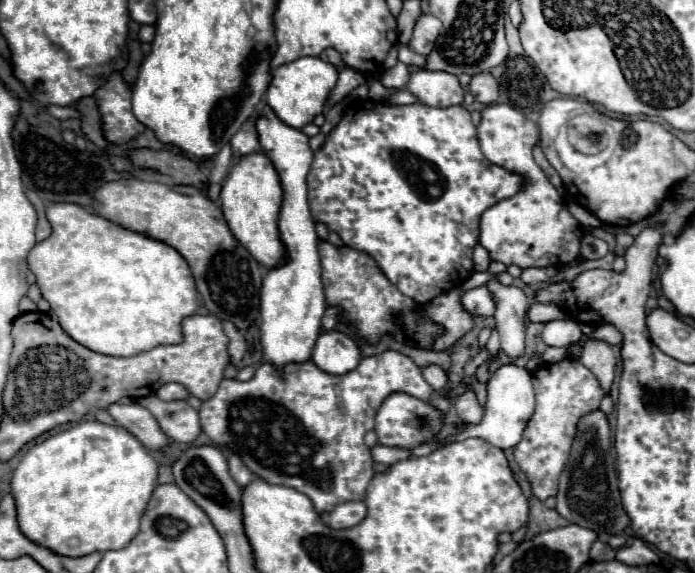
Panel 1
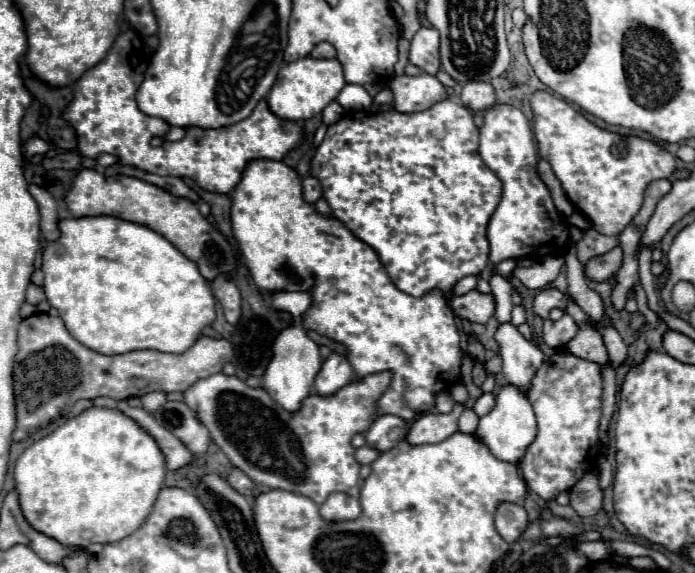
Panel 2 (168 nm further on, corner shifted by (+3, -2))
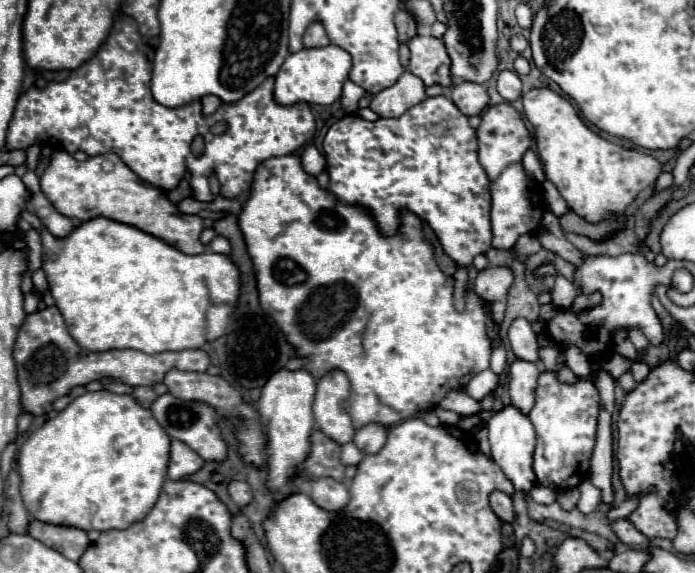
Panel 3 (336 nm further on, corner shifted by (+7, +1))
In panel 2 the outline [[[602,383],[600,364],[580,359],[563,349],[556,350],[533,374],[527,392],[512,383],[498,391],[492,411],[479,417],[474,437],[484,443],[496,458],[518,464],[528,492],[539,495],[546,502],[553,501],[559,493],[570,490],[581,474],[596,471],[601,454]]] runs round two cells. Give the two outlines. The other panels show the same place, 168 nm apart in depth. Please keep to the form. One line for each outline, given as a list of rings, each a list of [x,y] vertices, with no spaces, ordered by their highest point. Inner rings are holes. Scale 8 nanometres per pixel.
[[[563,349],[544,360],[533,374],[526,396],[536,416],[537,435],[518,464],[528,492],[553,501],[559,493],[570,490],[581,474],[596,471],[601,454],[602,383],[600,364]]]
[[[507,383],[495,395],[496,404],[490,413],[479,417],[474,437],[486,445],[491,453],[501,461],[519,464],[526,448],[534,442],[537,435],[536,416],[528,396],[520,386]]]

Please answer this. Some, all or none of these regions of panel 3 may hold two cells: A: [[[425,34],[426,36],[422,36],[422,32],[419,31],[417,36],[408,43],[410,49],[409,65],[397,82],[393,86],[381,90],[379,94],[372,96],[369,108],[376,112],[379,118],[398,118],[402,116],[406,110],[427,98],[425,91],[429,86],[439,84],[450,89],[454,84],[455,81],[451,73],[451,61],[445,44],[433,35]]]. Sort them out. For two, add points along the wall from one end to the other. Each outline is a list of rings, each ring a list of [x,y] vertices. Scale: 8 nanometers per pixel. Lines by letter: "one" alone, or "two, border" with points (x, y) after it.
A: two, border (406, 68), (417, 77), (426, 87)

